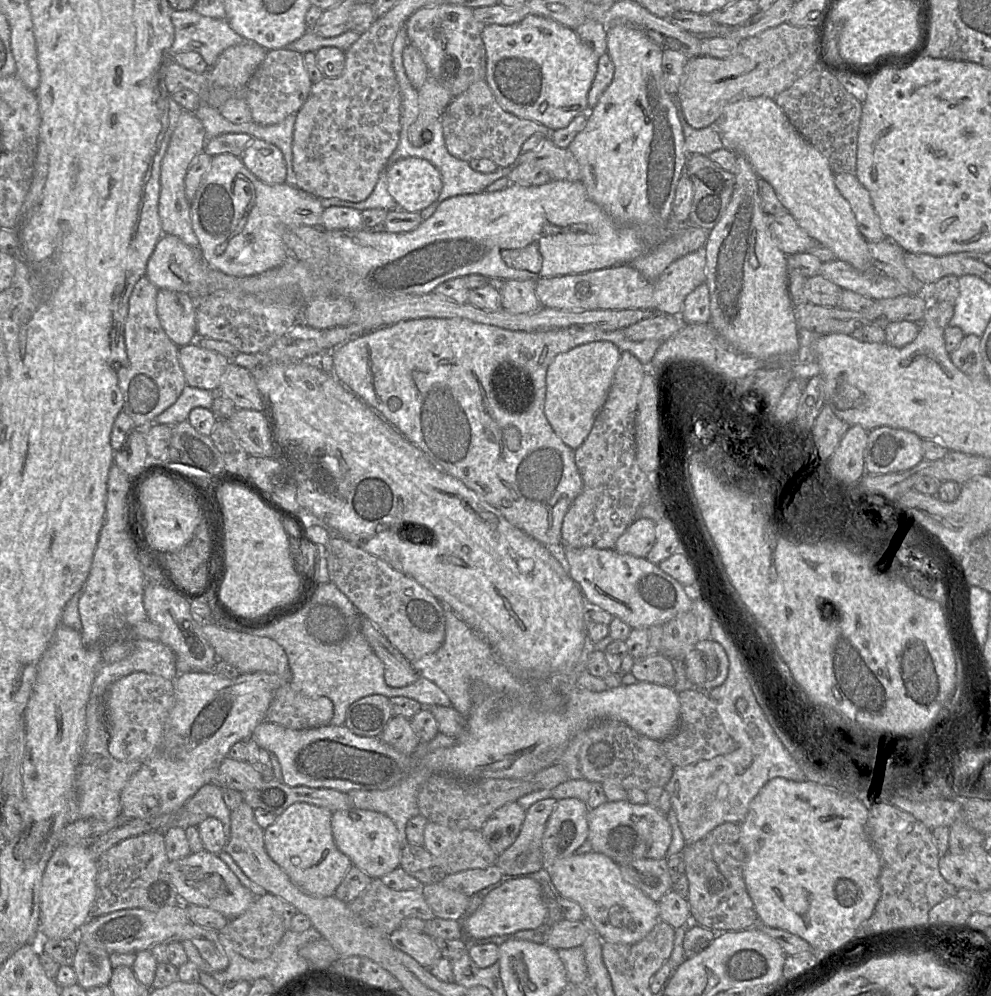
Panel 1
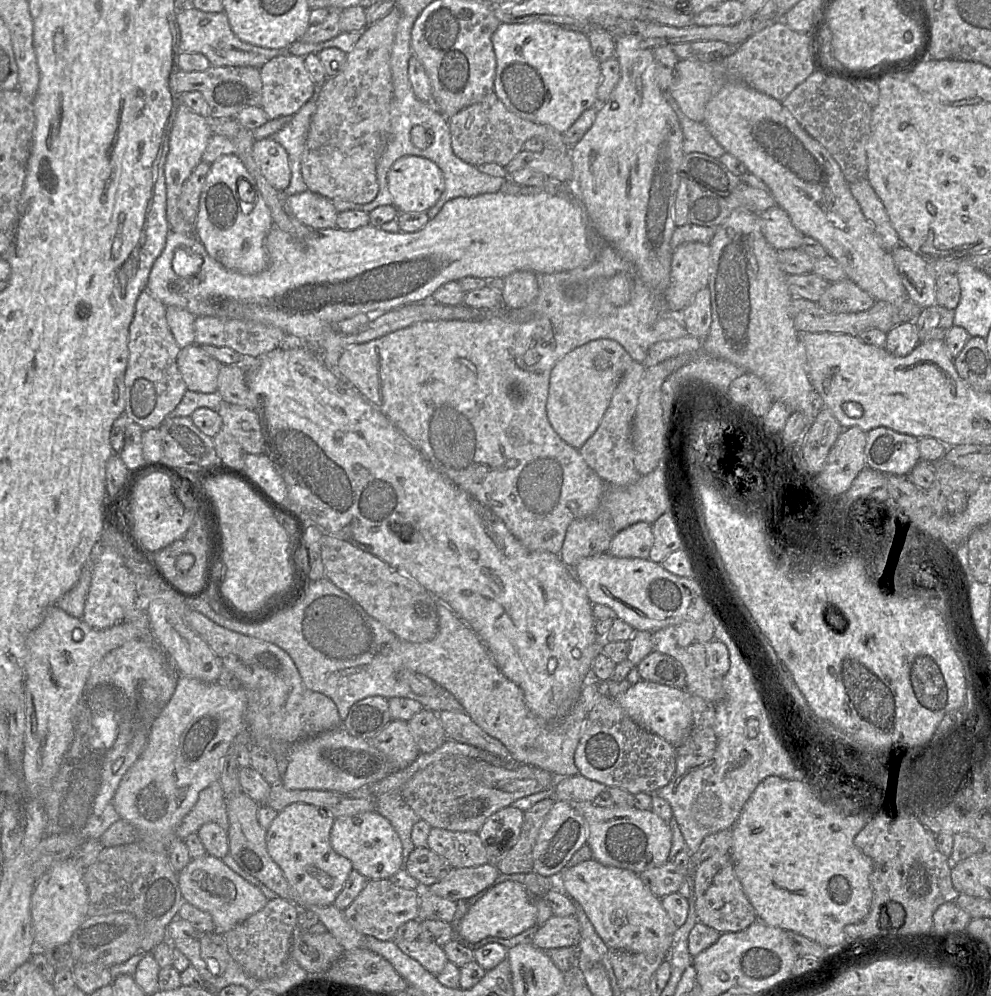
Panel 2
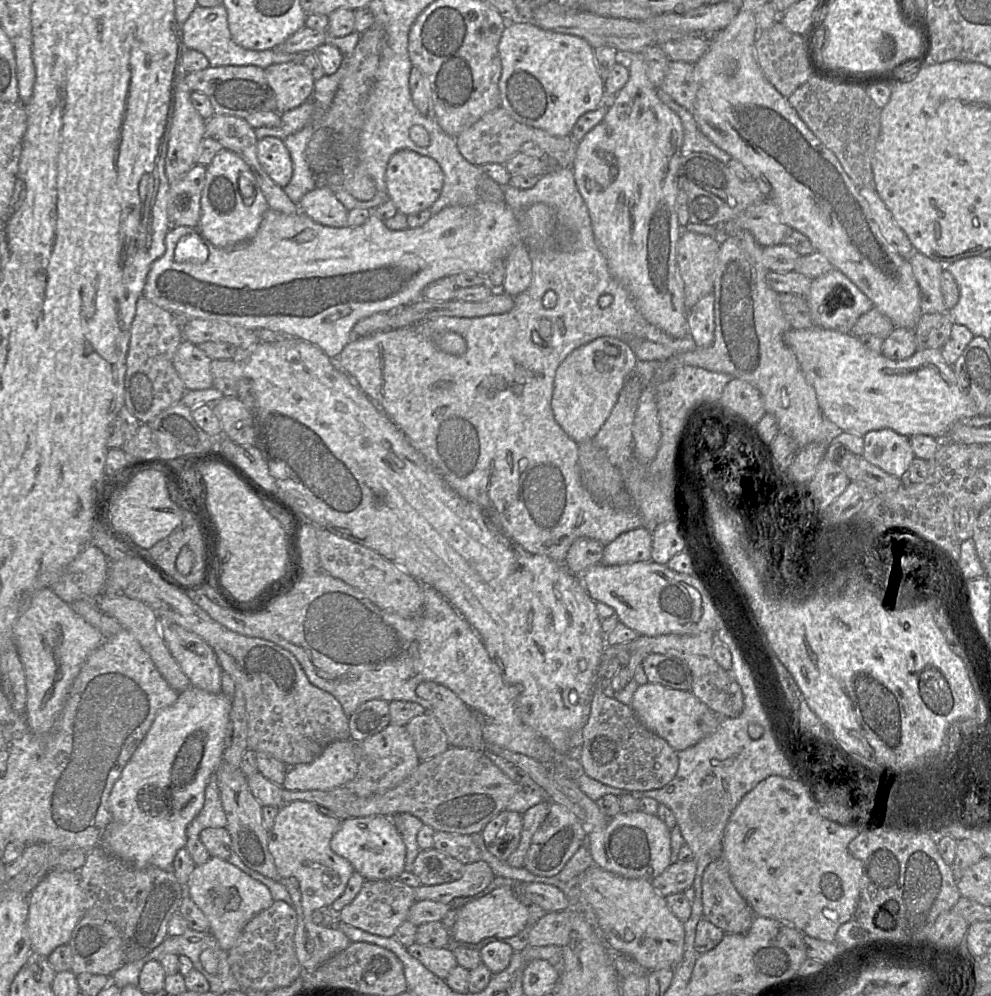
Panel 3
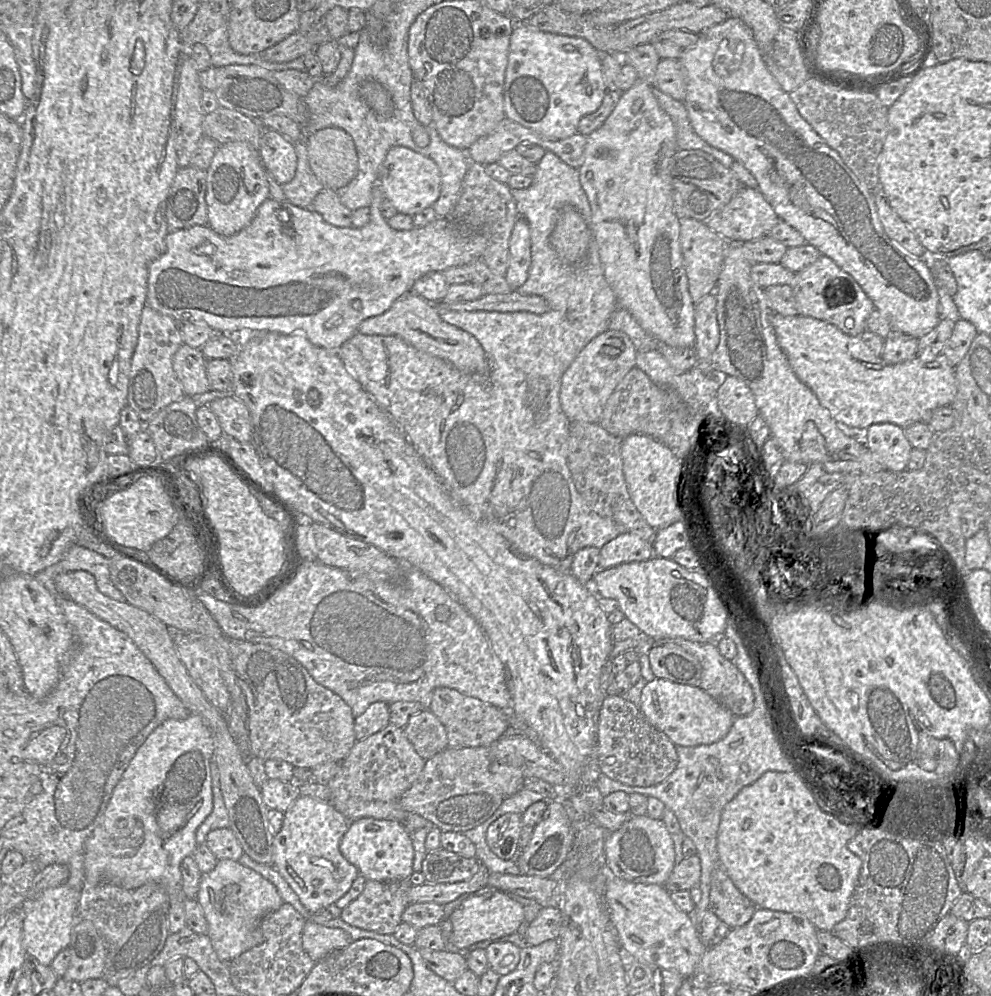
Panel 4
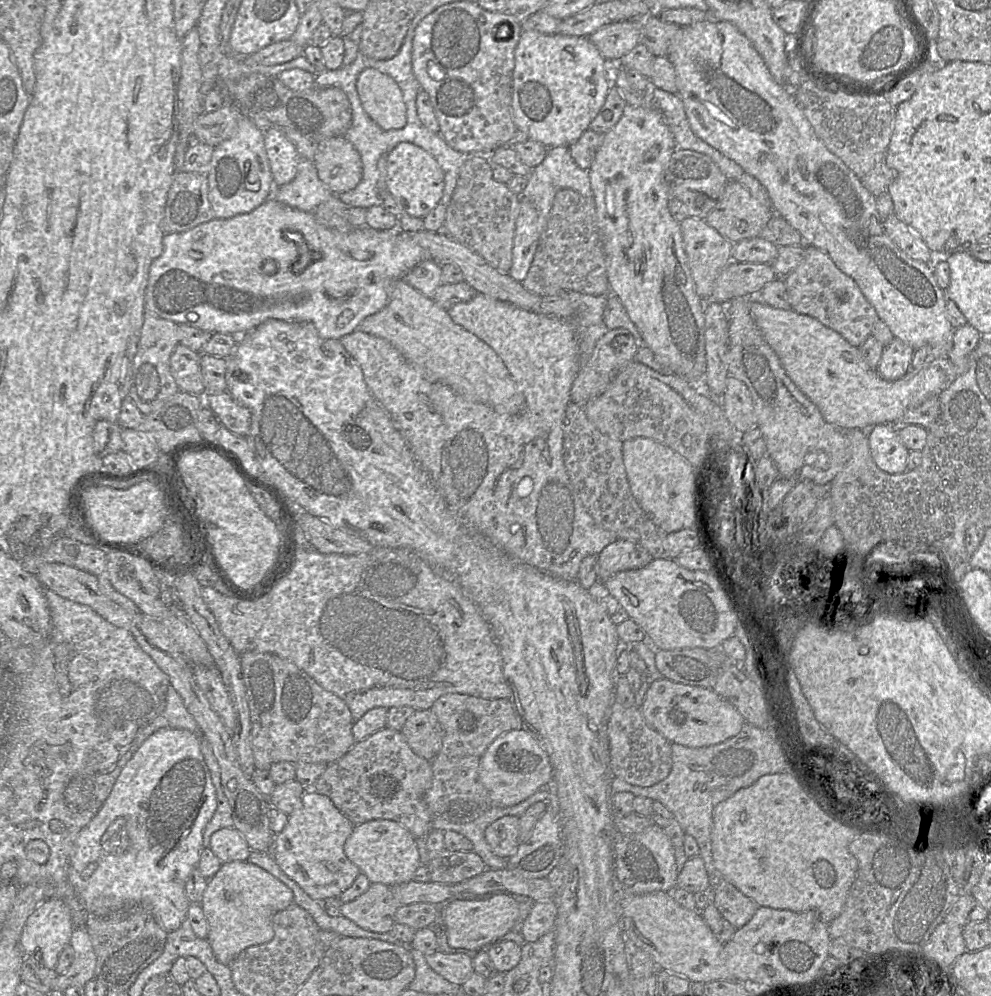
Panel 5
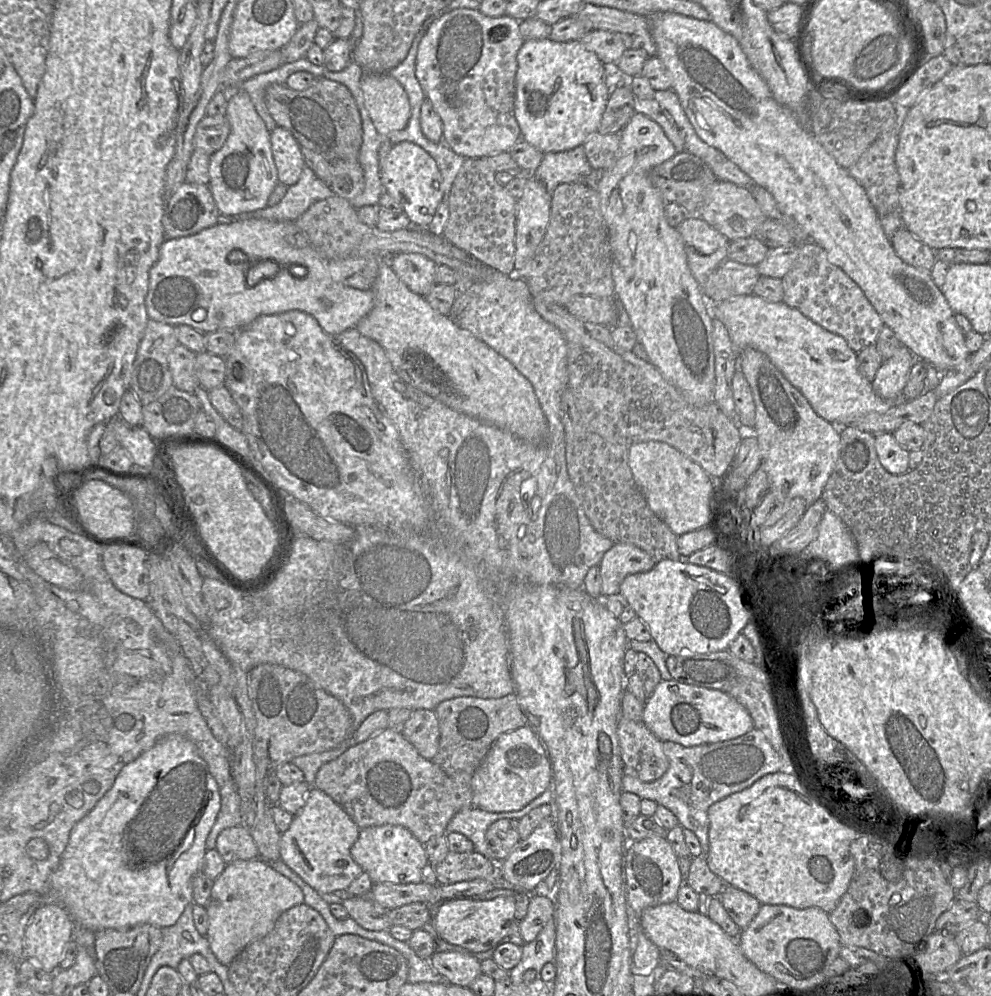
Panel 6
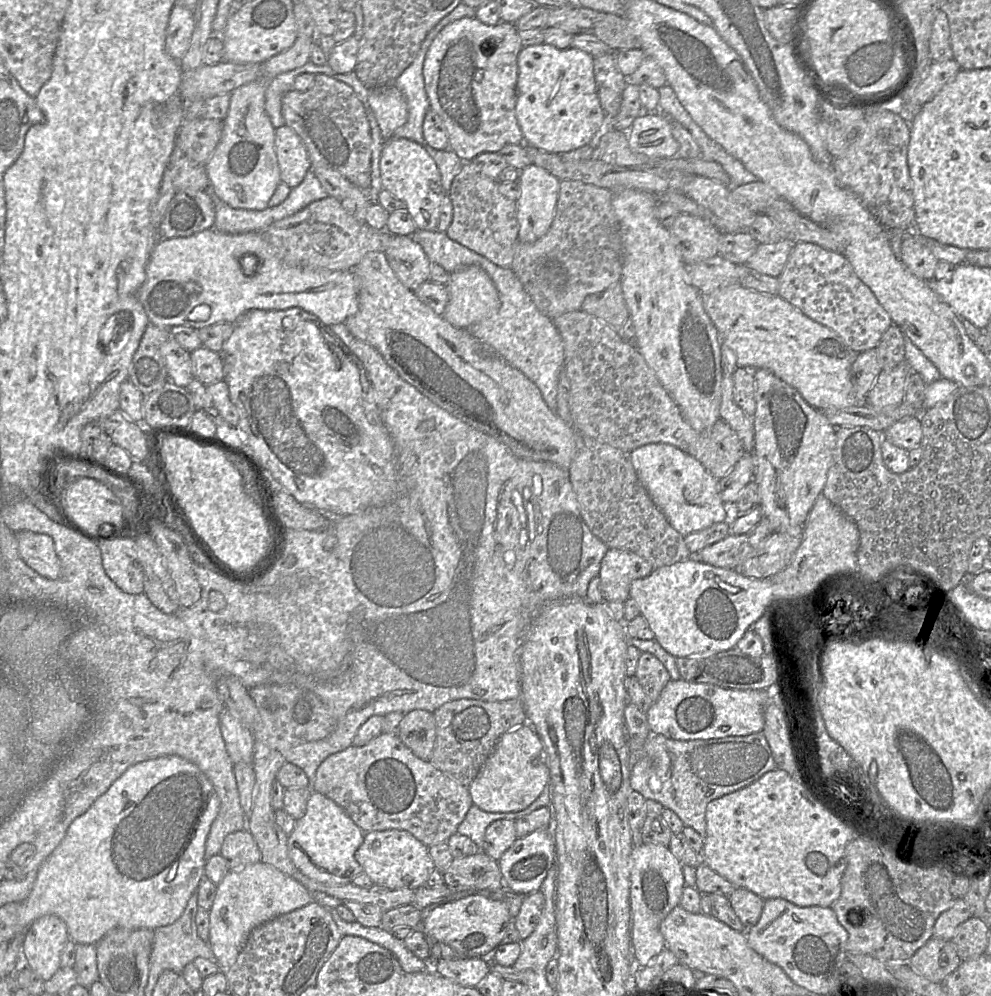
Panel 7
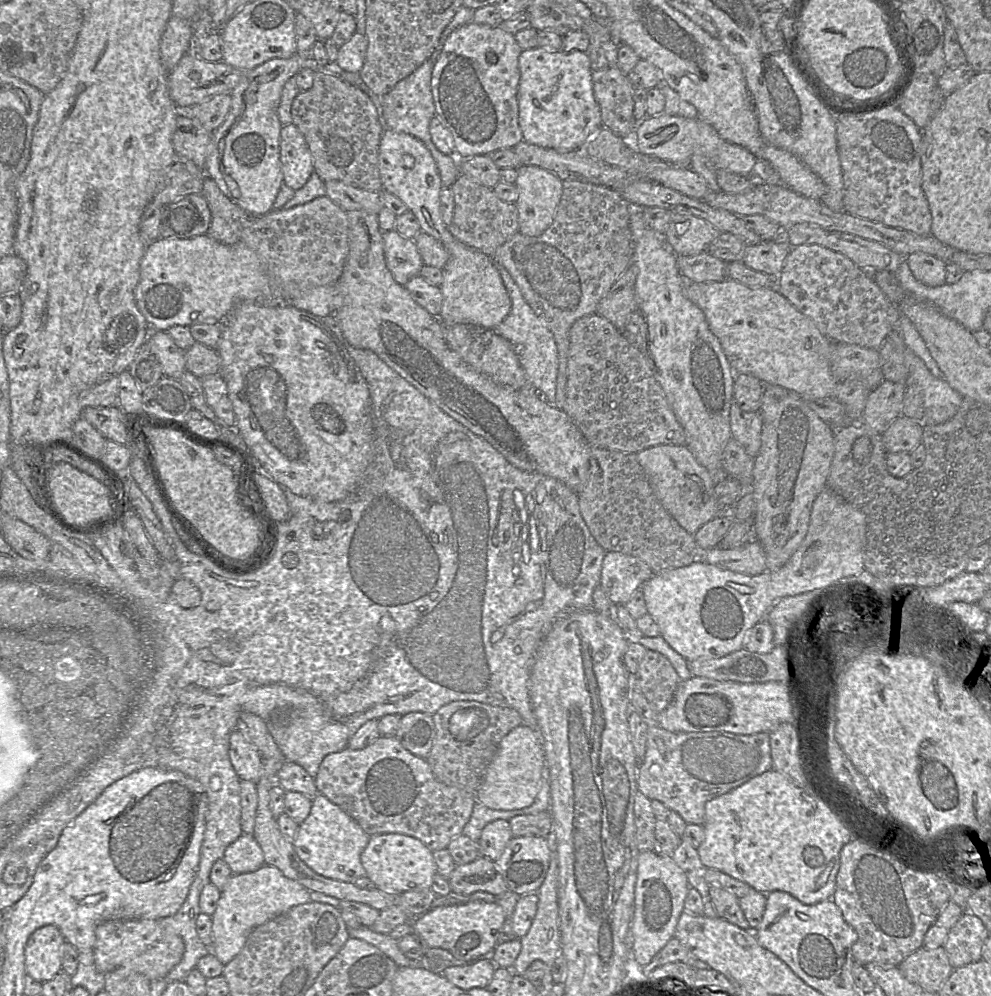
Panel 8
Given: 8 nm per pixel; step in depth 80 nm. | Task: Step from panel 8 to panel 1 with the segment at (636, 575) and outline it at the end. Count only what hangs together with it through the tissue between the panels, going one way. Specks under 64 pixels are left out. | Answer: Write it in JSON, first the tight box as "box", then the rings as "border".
{"box":[614,518,655,558],"border":[[[639,518],[617,539],[614,549],[621,554],[646,558],[655,541],[655,523],[648,518]]]}

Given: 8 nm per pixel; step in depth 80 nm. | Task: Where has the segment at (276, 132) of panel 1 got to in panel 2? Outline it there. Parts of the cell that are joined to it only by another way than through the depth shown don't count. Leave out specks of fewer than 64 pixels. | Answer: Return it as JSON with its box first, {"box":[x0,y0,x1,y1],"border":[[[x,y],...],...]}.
{"box":[270,97,316,196],"border":[[[313,97],[290,117],[288,123],[281,130],[270,137],[281,144],[289,156],[291,180],[289,186],[284,190],[288,196],[308,190],[301,173],[301,158],[315,111],[316,99]]]}

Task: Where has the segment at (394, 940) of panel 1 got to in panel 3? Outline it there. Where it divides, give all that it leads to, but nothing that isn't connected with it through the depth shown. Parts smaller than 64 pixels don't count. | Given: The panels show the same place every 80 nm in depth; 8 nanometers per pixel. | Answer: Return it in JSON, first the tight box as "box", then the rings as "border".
{"box":[406,942,458,980],"border":[[[416,942],[406,948],[407,952],[421,962],[430,972],[445,980],[458,964],[449,947],[431,948]]]}

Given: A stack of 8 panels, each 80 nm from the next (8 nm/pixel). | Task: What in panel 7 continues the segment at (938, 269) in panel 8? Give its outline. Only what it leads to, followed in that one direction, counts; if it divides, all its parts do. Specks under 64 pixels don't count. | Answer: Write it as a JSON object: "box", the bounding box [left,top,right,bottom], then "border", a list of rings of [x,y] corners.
{"box":[900,237,938,279],"border":[[[905,237],[901,242],[900,257],[905,267],[916,277],[934,279],[938,259],[924,244],[913,237]]]}

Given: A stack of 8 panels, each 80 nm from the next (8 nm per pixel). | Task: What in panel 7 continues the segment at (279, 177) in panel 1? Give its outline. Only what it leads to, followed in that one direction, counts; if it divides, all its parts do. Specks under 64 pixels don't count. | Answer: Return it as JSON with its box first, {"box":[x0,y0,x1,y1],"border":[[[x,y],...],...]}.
{"box":[275,125,311,188],"border":[[[287,125],[277,128],[275,151],[281,181],[291,188],[298,186],[311,169],[309,154],[301,137]]]}

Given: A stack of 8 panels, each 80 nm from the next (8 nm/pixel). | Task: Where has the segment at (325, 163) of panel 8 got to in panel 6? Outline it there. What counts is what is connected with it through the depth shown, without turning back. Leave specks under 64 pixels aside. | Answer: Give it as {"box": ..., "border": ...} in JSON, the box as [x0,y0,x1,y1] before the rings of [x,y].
{"box":[265,77,363,163],"border":[[[324,77],[315,78],[303,91],[292,90],[285,84],[271,84],[265,91],[265,104],[277,126],[290,131],[301,146],[320,154],[330,163],[336,160],[358,161],[363,141],[362,120],[355,99],[345,85]]]}

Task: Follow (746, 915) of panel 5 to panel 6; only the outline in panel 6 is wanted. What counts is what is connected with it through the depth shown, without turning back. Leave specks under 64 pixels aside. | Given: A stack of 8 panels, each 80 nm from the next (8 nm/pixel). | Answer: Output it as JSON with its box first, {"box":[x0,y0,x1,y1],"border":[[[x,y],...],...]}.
{"box":[713,885,761,930],"border":[[[725,885],[725,889],[713,897],[720,899],[730,918],[741,930],[748,927],[761,906],[755,897],[731,885]]]}

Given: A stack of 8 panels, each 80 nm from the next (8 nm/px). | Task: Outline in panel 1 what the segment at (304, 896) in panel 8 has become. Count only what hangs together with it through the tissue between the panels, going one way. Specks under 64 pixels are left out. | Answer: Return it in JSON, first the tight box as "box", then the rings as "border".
{"box":[167,849,256,920],"border":[[[205,849],[191,853],[185,858],[170,861],[167,872],[184,904],[211,908],[229,920],[245,912],[256,899],[218,855]]]}

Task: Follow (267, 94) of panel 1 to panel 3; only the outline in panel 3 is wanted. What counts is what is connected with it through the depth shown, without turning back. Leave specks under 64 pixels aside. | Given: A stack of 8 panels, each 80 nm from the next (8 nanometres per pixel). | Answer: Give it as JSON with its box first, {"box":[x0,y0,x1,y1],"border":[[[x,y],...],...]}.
{"box":[264,62,315,113],"border":[[[283,62],[264,69],[266,80],[276,96],[276,111],[285,113],[311,98],[315,81],[300,62]]]}

